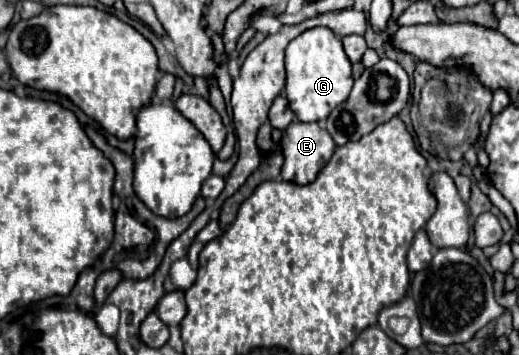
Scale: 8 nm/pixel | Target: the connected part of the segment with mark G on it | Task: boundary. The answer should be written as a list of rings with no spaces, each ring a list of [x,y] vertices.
[[[324,26],[310,28],[296,36],[286,48],[286,98],[300,122],[320,122],[348,98],[352,90],[352,64],[340,38]]]

